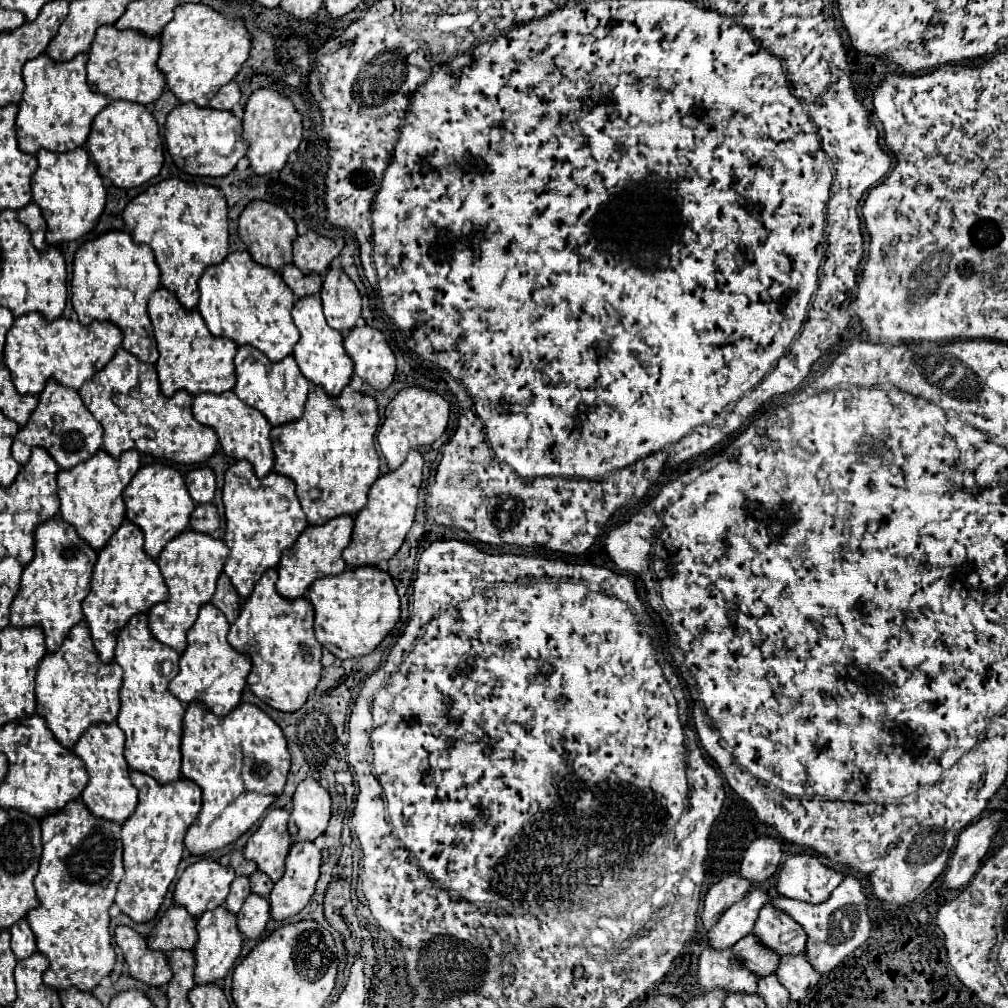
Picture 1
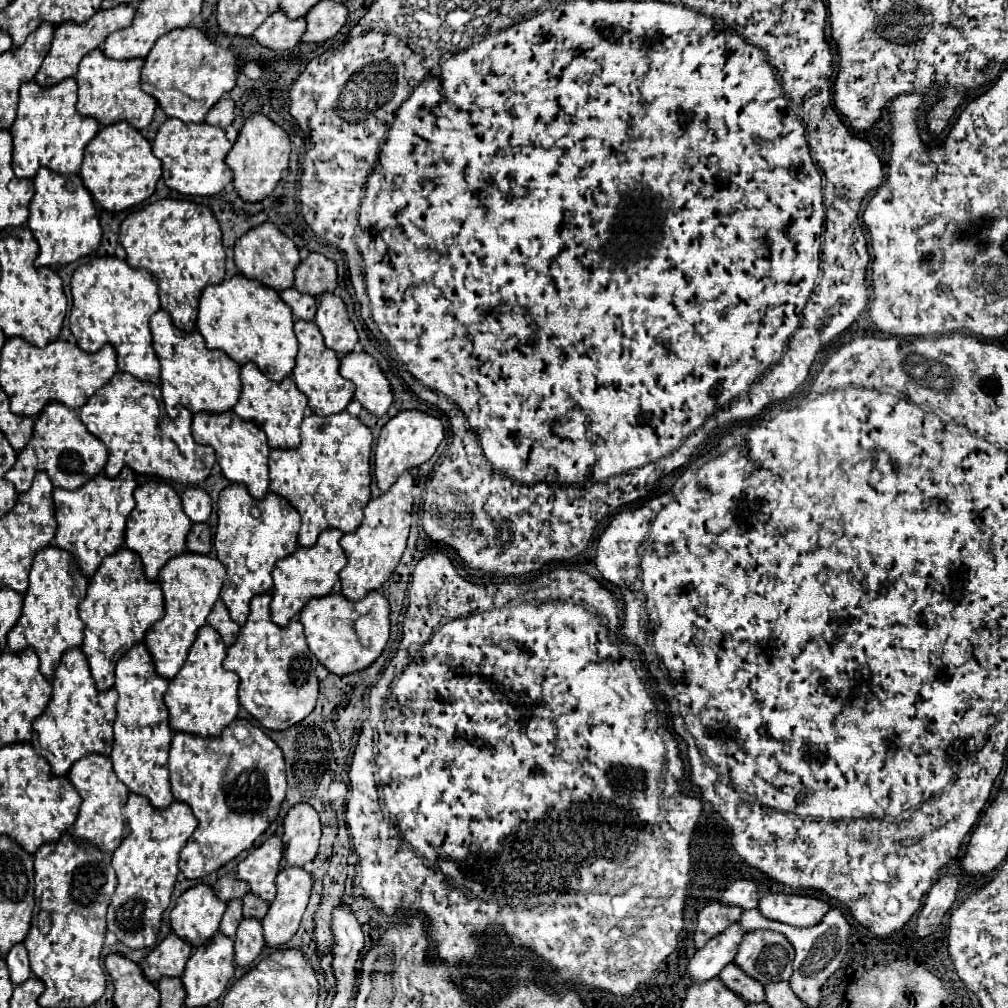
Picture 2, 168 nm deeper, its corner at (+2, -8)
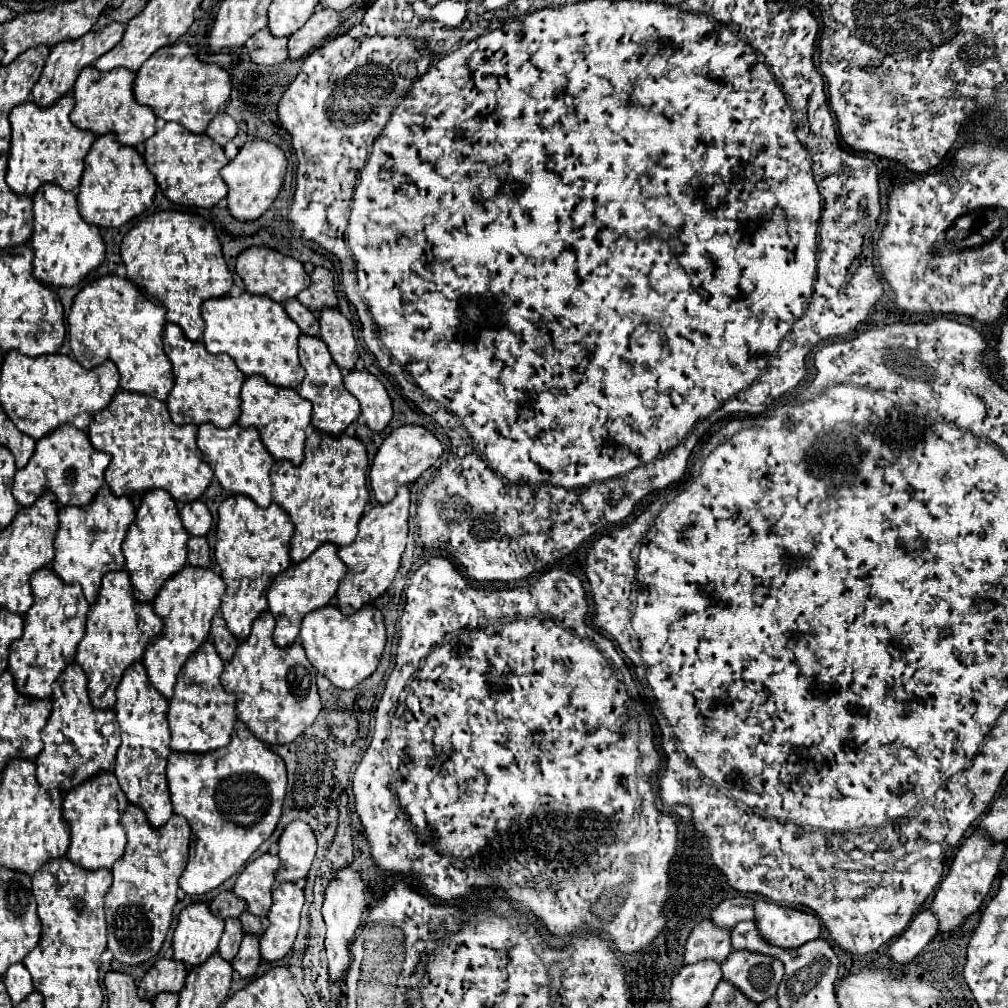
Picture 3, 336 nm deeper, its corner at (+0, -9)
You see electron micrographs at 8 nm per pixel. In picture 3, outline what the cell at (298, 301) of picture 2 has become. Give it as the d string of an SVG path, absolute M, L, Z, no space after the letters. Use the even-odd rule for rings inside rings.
M298 299L286 301L286 303L284 303L284 309L286 309L286 313L290 315L290 319L302 329L302 333L306 333L306 335L318 335L320 327L318 327L316 315L314 315L308 307L304 307Z

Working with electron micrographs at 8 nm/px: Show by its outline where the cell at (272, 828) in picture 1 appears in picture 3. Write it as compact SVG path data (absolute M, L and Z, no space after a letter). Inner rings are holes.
M272 853L260 855L256 861L250 861L244 871L238 875L234 893L248 903L250 913L262 917L268 915L268 909L272 905L272 885L274 885L274 873L280 867L280 859Z

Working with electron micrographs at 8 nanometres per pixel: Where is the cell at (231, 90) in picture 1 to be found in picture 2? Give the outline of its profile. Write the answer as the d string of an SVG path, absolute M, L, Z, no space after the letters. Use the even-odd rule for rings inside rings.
M228 96L216 102L212 110L206 114L206 124L218 126L222 130L226 130L232 124L232 120L234 120L234 100L230 100Z

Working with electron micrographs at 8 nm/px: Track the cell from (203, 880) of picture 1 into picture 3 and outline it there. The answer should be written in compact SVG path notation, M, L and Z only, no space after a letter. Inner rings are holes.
M190 903L182 909L174 929L174 959L186 965L204 963L218 949L222 931L224 921L210 911L208 903Z

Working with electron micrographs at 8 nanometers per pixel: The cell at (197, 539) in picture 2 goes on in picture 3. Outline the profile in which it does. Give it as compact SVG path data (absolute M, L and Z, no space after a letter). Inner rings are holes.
M192 535L188 539L188 563L194 567L208 567L210 565L210 547L206 537Z

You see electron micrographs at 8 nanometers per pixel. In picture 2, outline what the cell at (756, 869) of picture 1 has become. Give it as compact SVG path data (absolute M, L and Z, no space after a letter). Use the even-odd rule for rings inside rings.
M738 880L730 888L726 888L726 892L722 894L720 902L728 904L728 906L738 906L742 910L756 908L758 906L756 882L754 880Z

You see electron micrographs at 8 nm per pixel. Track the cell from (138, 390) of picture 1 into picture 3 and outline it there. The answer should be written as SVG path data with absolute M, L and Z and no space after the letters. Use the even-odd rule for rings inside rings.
M118 389L118 393L114 393L110 405L106 409L102 409L88 425L88 437L96 449L112 455L112 461L106 469L106 483L114 495L128 495L134 491L144 493L148 489L160 487L160 489L166 489L174 499L194 501L206 491L206 487L210 485L210 481L214 477L210 465L204 461L202 451L196 445L196 429L198 427L192 423L190 425L174 425L170 421L164 401L142 395L142 393L130 393L130 391Z

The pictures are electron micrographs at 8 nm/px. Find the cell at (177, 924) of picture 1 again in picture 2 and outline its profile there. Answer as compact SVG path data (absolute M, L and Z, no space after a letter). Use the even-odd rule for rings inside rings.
M170 934L146 956L146 960L142 960L140 968L146 980L150 980L152 984L158 984L158 980L164 976L170 976L170 978L182 976L184 964L190 958L190 954L192 954L190 944L186 944L176 934Z

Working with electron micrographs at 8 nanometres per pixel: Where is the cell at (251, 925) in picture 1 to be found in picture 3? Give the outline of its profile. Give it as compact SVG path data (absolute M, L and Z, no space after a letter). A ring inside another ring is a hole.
M244 935L240 951L232 959L232 967L240 973L240 977L252 977L260 965L260 959L260 937Z

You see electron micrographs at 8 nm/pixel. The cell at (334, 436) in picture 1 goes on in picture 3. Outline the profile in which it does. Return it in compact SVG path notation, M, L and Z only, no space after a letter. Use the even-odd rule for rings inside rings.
M312 429L306 437L306 455L300 465L292 465L290 461L276 461L272 465L272 499L290 515L294 523L294 537L290 541L290 559L294 563L304 561L310 553L314 553L322 543L334 543L338 547L350 545L358 533L358 521L364 515L370 493L366 487L366 469L368 469L368 451L358 437L340 433L328 435L324 431Z

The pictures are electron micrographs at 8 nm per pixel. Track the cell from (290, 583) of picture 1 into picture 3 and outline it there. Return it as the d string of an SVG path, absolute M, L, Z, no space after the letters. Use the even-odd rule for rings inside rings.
M324 543L308 559L292 563L286 571L282 571L274 579L266 597L268 597L268 609L274 613L276 619L276 629L274 629L276 645L290 645L290 641L296 641L304 615L332 601L344 573L346 565L338 557L338 547L334 547L332 543Z

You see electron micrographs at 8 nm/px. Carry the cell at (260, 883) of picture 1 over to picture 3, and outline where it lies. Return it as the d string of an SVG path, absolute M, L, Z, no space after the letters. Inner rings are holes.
M244 911L240 915L240 921L244 925L244 933L254 933L254 935L262 935L268 929L268 919L266 917L256 917L250 911Z

